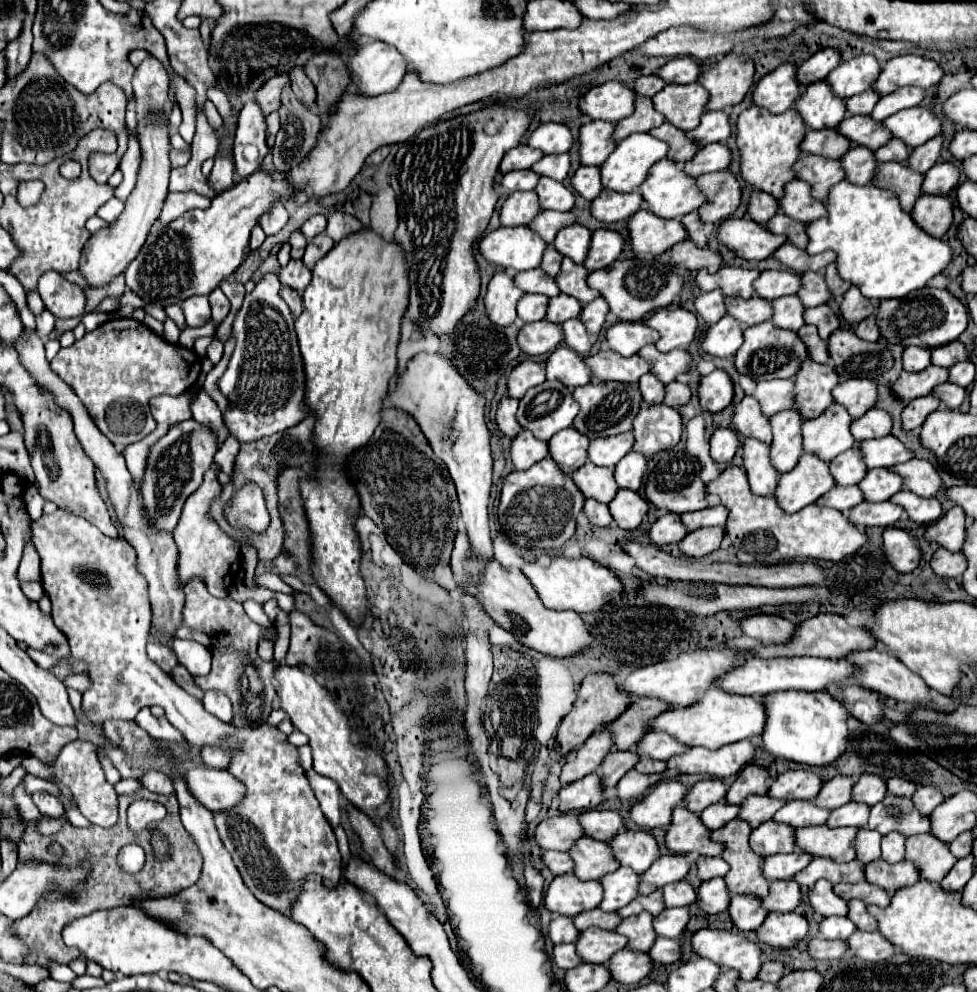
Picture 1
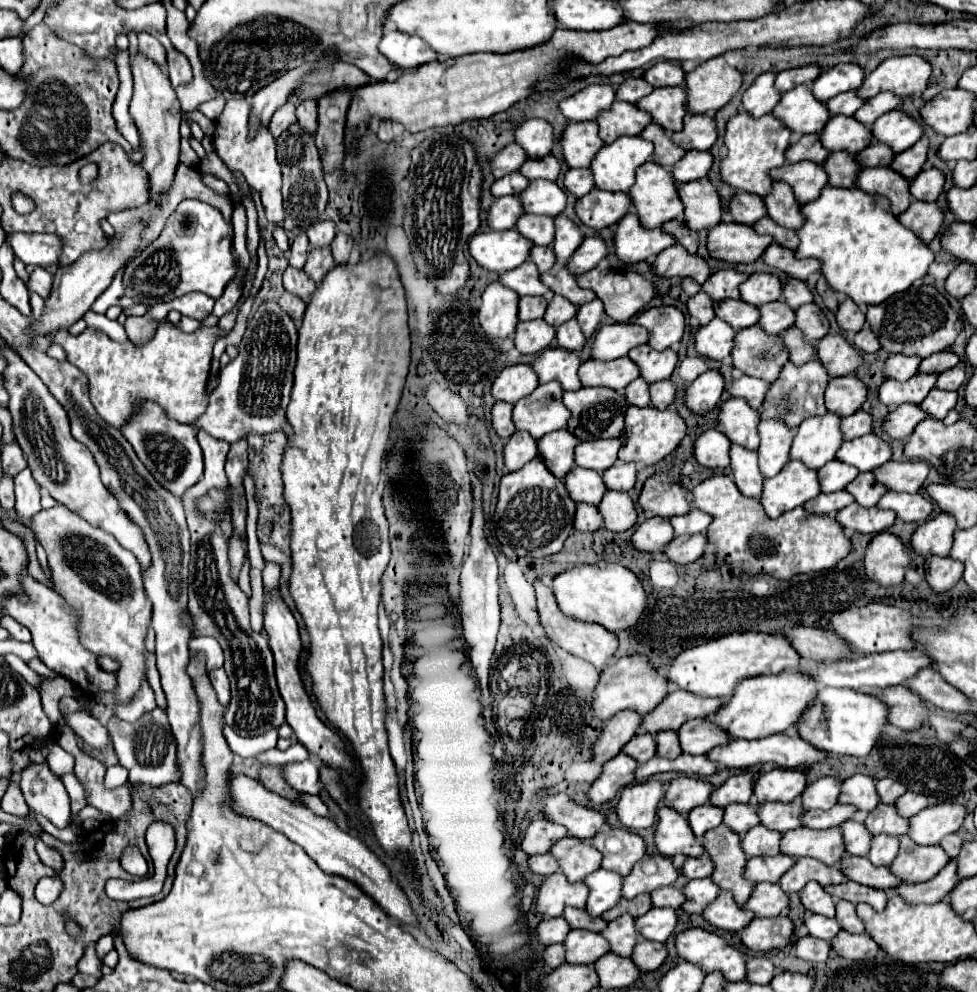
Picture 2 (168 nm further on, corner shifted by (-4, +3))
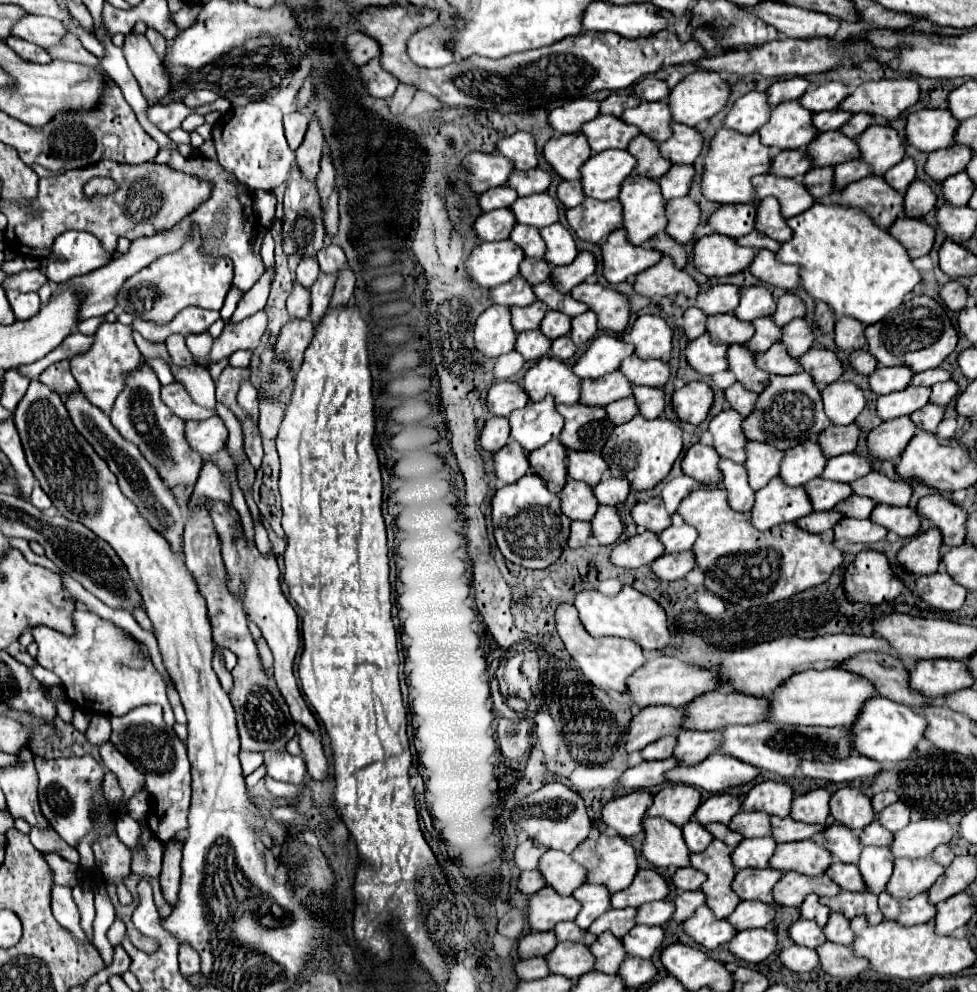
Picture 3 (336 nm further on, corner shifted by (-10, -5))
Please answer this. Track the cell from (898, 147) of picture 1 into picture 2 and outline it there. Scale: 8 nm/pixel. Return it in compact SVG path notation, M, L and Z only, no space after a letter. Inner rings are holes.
M875 142L857 154L861 166L891 166L895 154L885 142Z

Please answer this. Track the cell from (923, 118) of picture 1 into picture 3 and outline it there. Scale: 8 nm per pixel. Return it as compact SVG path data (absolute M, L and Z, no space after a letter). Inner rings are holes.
M871 124L871 128L857 138L857 144L861 150L861 160L871 164L871 174L883 176L905 156L903 140L891 126Z

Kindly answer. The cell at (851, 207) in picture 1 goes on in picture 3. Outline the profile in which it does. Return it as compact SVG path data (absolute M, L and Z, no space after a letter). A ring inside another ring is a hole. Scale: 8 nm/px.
M817 202L807 212L789 218L787 226L793 230L793 238L789 242L783 242L775 256L785 264L797 264L801 268L799 276L805 292L813 300L829 304L829 308L837 318L851 316L855 320L861 320L861 324L865 326L875 324L887 312L899 308L903 296L909 294L921 282L921 274L919 270L915 270L907 250L887 230L875 226L873 220L869 220L869 216L859 208L845 208L845 206Z

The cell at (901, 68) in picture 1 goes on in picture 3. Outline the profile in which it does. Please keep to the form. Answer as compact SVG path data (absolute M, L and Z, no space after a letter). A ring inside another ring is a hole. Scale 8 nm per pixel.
M913 78L865 82L857 86L849 98L839 104L847 112L867 112L873 116L885 116L885 120L897 118L903 110L919 100L919 86Z

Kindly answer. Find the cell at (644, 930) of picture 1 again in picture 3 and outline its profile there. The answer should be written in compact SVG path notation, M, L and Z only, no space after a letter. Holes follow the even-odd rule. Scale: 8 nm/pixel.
M603 932L597 936L595 944L589 946L595 956L595 968L603 974L617 974L617 968L625 960L625 948L619 938L615 938L611 932Z

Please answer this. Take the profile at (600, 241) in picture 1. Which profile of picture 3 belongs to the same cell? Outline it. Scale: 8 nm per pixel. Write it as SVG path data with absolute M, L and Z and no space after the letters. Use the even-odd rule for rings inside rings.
M579 252L577 258L561 268L551 268L551 282L559 292L571 292L579 282L595 272L595 258L589 252Z

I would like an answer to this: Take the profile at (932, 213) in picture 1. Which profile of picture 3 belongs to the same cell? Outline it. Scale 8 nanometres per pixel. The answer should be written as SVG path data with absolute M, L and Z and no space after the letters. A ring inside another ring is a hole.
M913 218L895 220L895 224L889 228L889 234L895 236L895 240L899 240L905 246L911 258L929 254L935 240L935 230L925 222L913 220Z

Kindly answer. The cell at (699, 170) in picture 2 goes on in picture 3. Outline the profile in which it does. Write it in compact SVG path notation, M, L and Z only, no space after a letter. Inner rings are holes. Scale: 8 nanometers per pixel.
M673 164L665 176L659 178L659 186L661 186L661 192L663 192L663 198L665 200L671 200L671 198L679 198L679 196L685 196L691 188L691 178L693 178L695 170L693 166L685 166L685 164Z

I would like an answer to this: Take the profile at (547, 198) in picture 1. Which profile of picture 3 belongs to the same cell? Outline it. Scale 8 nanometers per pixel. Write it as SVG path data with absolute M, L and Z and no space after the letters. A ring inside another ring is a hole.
M545 192L517 198L511 204L511 212L513 212L517 224L527 224L527 226L535 226L535 228L551 226L559 218L555 200Z

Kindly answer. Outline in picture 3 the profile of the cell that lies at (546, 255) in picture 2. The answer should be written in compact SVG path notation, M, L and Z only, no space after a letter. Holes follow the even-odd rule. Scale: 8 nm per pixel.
M525 258L523 264L519 266L519 274L529 282L529 284L541 284L541 282L547 282L549 280L549 274L551 274L551 268L547 266L545 260L539 260L539 258Z

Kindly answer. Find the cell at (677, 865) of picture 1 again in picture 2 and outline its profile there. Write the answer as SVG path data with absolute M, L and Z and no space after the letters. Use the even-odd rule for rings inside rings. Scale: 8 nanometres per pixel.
M655 854L645 856L641 862L637 862L631 870L631 874L623 882L623 898L635 898L643 892L653 892L655 888L669 886L677 880L679 872L673 866L671 858Z

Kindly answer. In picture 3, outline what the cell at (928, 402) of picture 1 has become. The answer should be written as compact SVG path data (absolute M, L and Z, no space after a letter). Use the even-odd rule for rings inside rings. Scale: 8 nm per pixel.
M893 418L881 422L867 436L867 448L875 460L897 460L909 440L915 436L915 424L911 418Z

